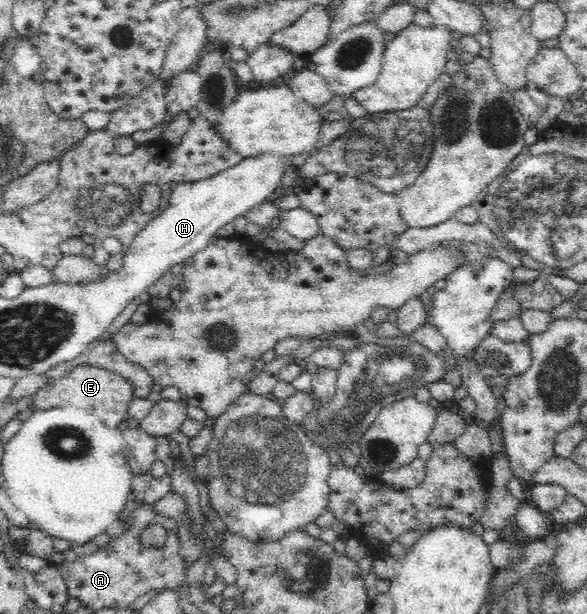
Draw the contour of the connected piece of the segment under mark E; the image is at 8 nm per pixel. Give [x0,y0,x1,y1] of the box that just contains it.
[16,364,135,429]

